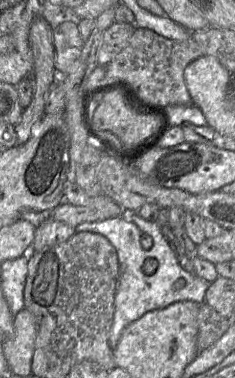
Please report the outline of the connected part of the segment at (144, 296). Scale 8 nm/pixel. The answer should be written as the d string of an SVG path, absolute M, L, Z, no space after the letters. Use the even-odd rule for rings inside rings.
M137 212L126 217L115 217L96 222L85 222L78 225L76 232L93 232L105 236L115 247L119 262L118 285L114 299L114 319L109 337L109 346L114 350L119 342L123 330L132 322L141 318L147 312L162 309L179 301L192 301L202 304L205 293L211 282L186 271L179 263L178 256L164 237L157 222L141 218ZM143 233L153 238L150 250L144 250L140 237ZM147 258L155 258L158 267L152 275L143 272L143 265Z

